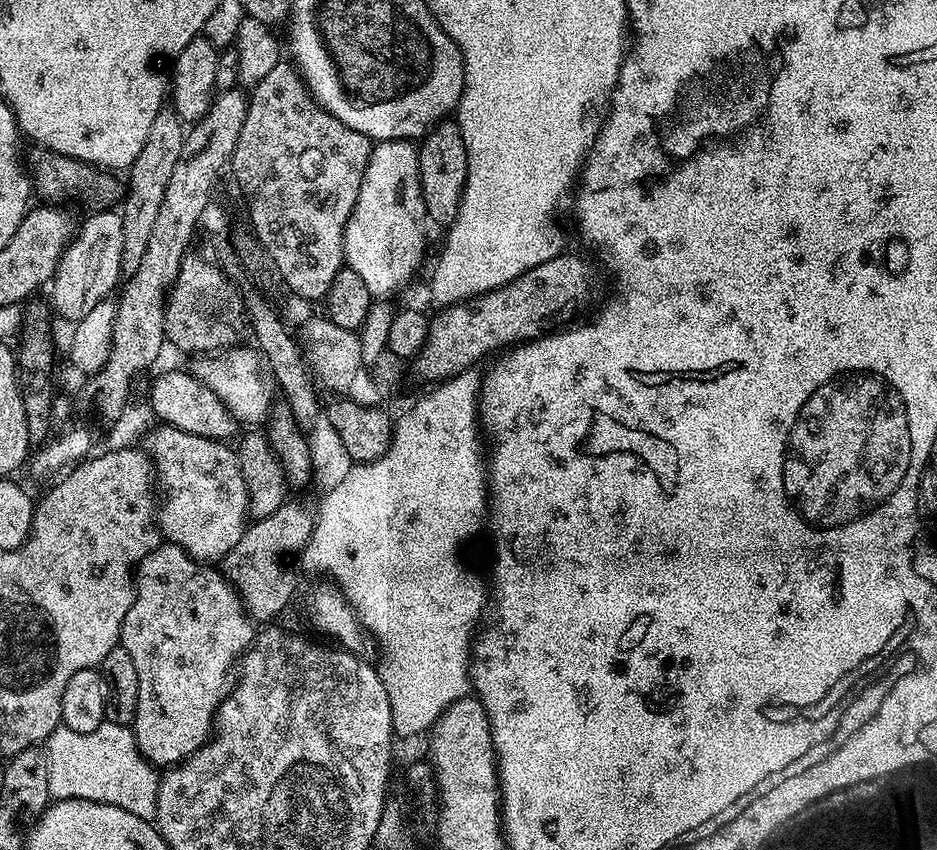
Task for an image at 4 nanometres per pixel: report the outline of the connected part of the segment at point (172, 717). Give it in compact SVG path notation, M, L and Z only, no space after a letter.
M161 542L135 565L134 595L122 622L119 647L130 654L134 670L138 670L138 710L134 731L136 745L149 764L175 766L197 752L209 739L216 709L226 692L224 679L254 643L252 627L253 621L223 571L191 560L178 545Z

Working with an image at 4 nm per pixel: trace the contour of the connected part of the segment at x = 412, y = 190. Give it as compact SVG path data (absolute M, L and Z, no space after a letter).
M381 140L373 143L356 205L344 227L344 259L347 267L352 268L362 282L366 282L366 290L370 290L376 298L388 298L391 292L398 291L415 274L424 256L426 213L424 195L420 189L417 151L417 145L411 140Z

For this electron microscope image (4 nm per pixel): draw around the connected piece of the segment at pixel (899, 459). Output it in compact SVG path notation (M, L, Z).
M852 374L847 378L840 378L835 381L836 396L828 400L828 404L820 404L816 408L815 399L804 403L804 412L792 427L792 434L788 437L788 446L790 451L784 458L784 491L797 512L813 526L822 528L839 528L841 524L849 524L857 516L870 512L875 509L877 504L884 503L891 492L902 482L902 478L908 469L908 459L910 458L910 430L908 429L908 415L904 409L904 399L900 397L897 388L892 387L887 380L880 379L875 374Z

